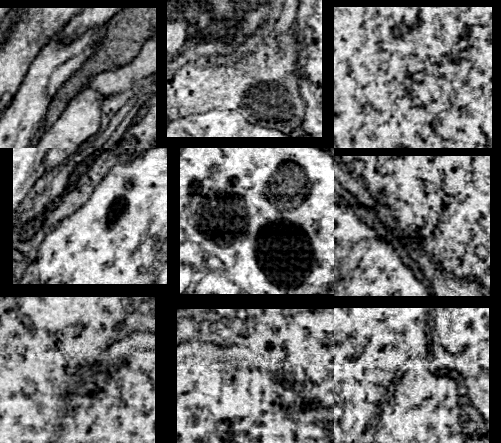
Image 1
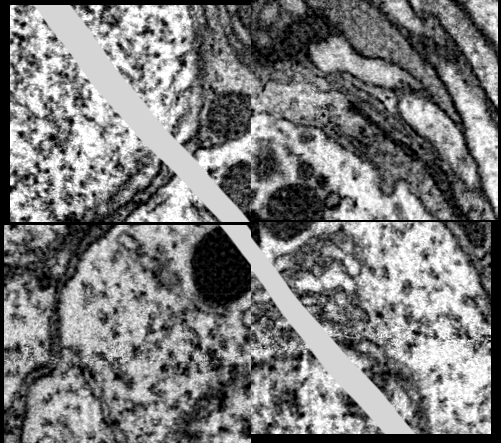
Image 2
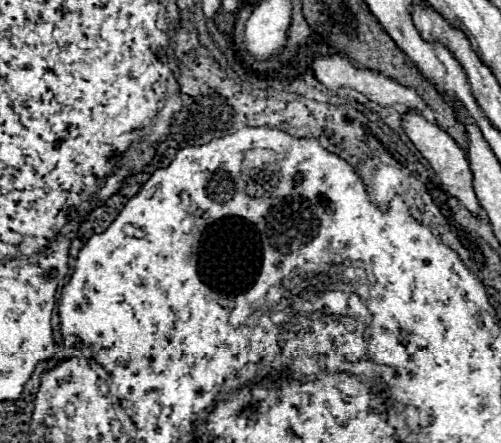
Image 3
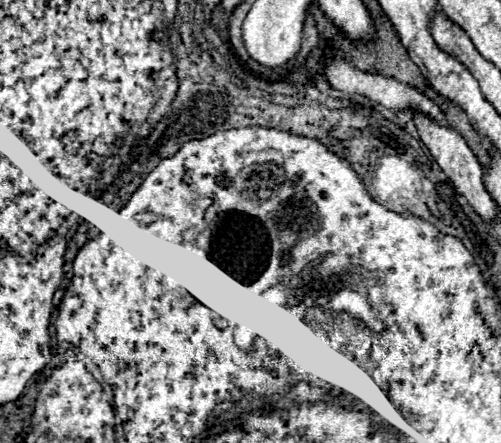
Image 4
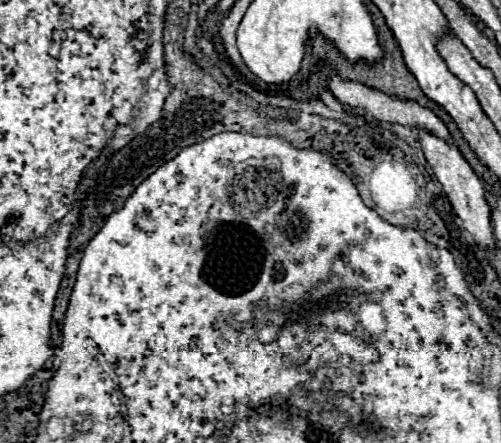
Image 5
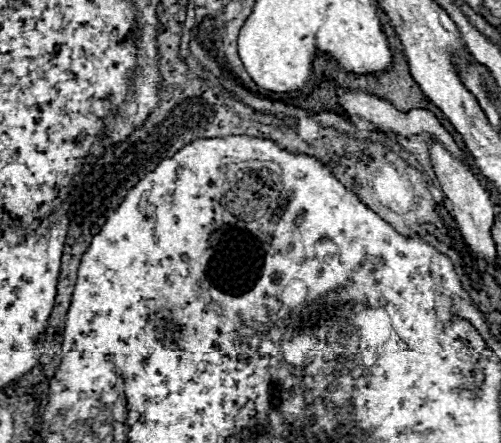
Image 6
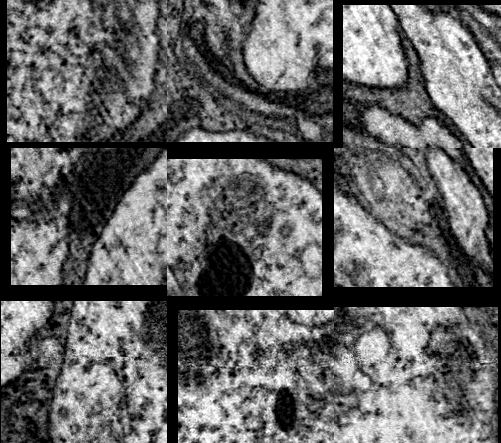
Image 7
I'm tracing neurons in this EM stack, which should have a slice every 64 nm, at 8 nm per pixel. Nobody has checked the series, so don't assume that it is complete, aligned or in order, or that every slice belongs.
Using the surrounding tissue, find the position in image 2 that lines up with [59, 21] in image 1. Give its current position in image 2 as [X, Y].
[433, 5]

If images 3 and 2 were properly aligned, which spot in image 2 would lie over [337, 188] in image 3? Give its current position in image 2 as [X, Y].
[341, 179]

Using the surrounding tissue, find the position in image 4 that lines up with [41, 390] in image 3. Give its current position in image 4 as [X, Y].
[36, 396]

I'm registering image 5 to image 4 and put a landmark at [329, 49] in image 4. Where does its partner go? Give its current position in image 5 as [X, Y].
[324, 56]

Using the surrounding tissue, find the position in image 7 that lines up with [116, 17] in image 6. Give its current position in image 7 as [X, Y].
[123, 11]

